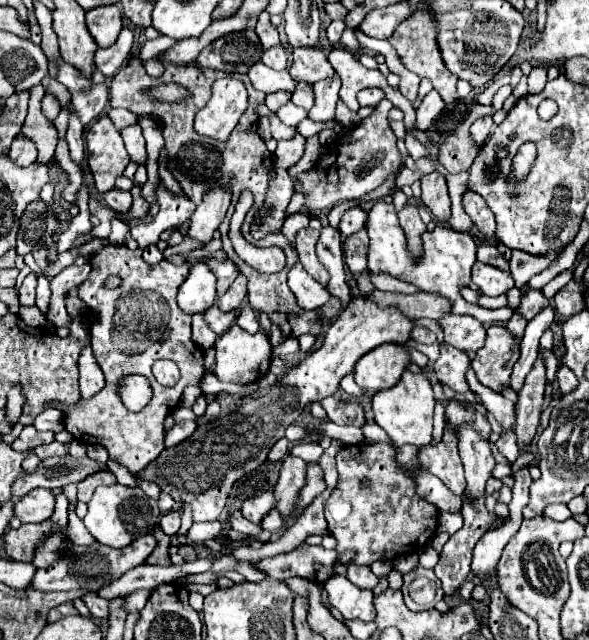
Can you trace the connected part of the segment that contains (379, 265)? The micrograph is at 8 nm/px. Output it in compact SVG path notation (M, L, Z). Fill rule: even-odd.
M376 202L372 210L368 212L366 230L370 236L370 252L368 252L368 272L370 274L390 274L398 280L410 282L426 292L438 292L446 296L452 302L452 312L458 315L472 315L478 319L487 329L494 324L506 324L514 311L505 306L499 309L490 310L476 304L468 304L462 300L462 286L470 284L470 270L476 262L476 244L470 234L456 232L452 228L436 226L432 232L422 234L422 254L414 256L408 250L408 242L404 236L404 230L398 224L398 216L392 202Z

